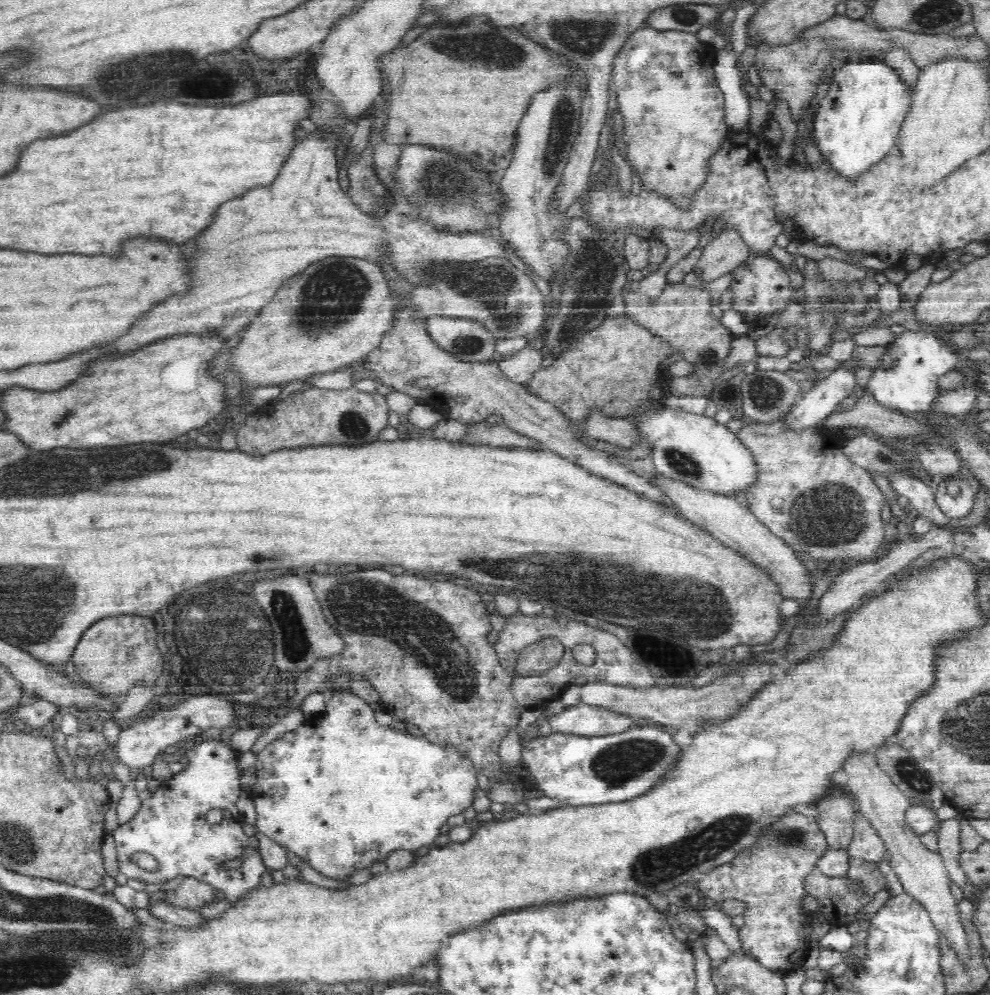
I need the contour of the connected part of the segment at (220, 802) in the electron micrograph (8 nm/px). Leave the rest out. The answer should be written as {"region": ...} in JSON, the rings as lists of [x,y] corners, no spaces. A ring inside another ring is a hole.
{"region":[[[232,737],[227,741],[208,740],[194,746],[186,752],[189,764],[184,770],[173,774],[172,779],[162,782],[160,788],[142,799],[140,810],[132,820],[113,830],[119,872],[127,878],[140,880],[145,885],[166,883],[177,876],[187,876],[204,882],[227,902],[236,902],[246,894],[260,887],[262,874],[266,874],[267,866],[257,849],[250,847],[248,837],[242,831],[242,814],[237,809],[236,801],[240,798],[240,776],[242,769],[238,768],[240,752],[231,748]],[[210,808],[220,808],[223,817],[220,822],[210,824],[206,821],[206,812]],[[136,852],[148,852],[158,860],[158,870],[148,871],[136,865],[130,858]]]}

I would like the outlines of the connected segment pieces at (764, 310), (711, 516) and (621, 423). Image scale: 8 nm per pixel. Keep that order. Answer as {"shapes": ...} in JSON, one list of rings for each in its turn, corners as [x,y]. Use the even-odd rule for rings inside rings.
{"shapes":[[[[766,255],[756,256],[746,262],[746,268],[733,270],[733,283],[730,285],[732,292],[732,309],[736,312],[742,312],[746,322],[756,324],[758,320],[764,320],[766,316],[774,314],[776,310],[783,310],[789,303],[792,296],[792,286],[788,272],[784,272],[784,266],[780,262],[774,262],[772,258],[766,258]]],[[[662,474],[648,480],[653,485],[661,488],[662,492],[665,492],[666,496],[674,501],[674,504],[681,509],[681,514],[684,514],[686,520],[690,520],[696,526],[700,526],[702,530],[710,532],[716,540],[720,540],[722,544],[726,544],[734,552],[742,554],[744,558],[748,558],[758,568],[768,570],[770,578],[776,582],[779,594],[783,598],[796,600],[798,604],[804,604],[804,602],[810,600],[812,580],[810,580],[810,574],[806,566],[796,558],[794,549],[790,548],[789,544],[770,532],[770,529],[766,528],[766,525],[762,524],[742,503],[736,501],[735,498],[708,494],[707,491],[696,491],[694,488],[688,487],[687,484],[666,478]]],[[[592,414],[586,419],[584,430],[590,437],[610,442],[618,448],[632,448],[642,440],[638,425],[632,417],[608,419],[604,415]]]]}

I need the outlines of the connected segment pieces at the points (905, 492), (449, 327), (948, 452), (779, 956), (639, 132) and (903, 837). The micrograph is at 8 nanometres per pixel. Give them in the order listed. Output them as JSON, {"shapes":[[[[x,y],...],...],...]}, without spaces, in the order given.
{"shapes":[[[[894,472],[886,477],[897,494],[908,498],[916,512],[924,515],[933,526],[952,526],[952,519],[941,511],[935,501],[935,490],[924,481],[905,472]]],[[[431,316],[427,321],[427,334],[436,347],[449,352],[466,363],[496,360],[497,338],[472,319]]],[[[921,444],[918,449],[920,461],[929,468],[929,473],[940,478],[951,478],[961,466],[961,458],[950,447]]],[[[787,812],[758,833],[757,840],[750,850],[743,849],[744,852],[739,852],[731,861],[703,873],[695,883],[703,898],[712,898],[717,903],[734,899],[745,904],[744,932],[740,930],[739,937],[746,955],[775,972],[796,971],[804,964],[811,939],[802,930],[802,926],[806,924],[806,916],[802,910],[802,898],[807,895],[805,879],[816,871],[818,860],[829,846],[816,819],[800,813]]],[[[643,26],[637,28],[624,46],[618,50],[618,54],[614,58],[613,80],[614,88],[617,92],[617,101],[619,104],[619,112],[624,116],[624,144],[626,144],[626,162],[634,172],[638,172],[638,178],[642,180],[642,188],[644,190],[652,190],[654,193],[666,195],[673,200],[679,208],[684,210],[688,208],[690,200],[694,194],[700,189],[702,182],[706,182],[706,176],[710,174],[710,158],[721,150],[725,137],[729,134],[725,121],[725,98],[724,93],[720,90],[715,80],[713,72],[713,64],[715,62],[716,50],[708,44],[702,43],[696,37],[696,33],[680,32],[676,30],[659,31],[655,28]]],[[[852,753],[844,763],[848,774],[848,788],[854,794],[858,809],[876,829],[884,842],[886,859],[898,876],[906,894],[920,901],[929,912],[933,925],[945,937],[961,957],[967,957],[967,936],[960,922],[957,902],[951,895],[950,882],[943,858],[939,853],[930,851],[906,823],[905,812],[911,807],[909,798],[897,787],[892,779],[878,766],[877,757],[872,753]]]]}

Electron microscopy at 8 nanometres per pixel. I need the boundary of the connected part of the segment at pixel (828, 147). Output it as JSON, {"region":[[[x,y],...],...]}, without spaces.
{"region":[[[882,58],[844,64],[833,72],[829,87],[814,118],[816,148],[840,176],[854,182],[896,146],[913,93]]]}

